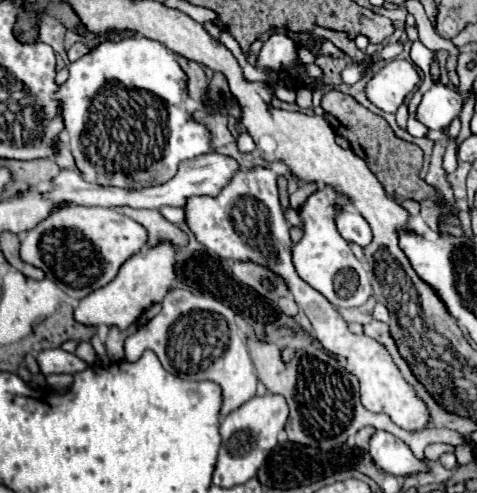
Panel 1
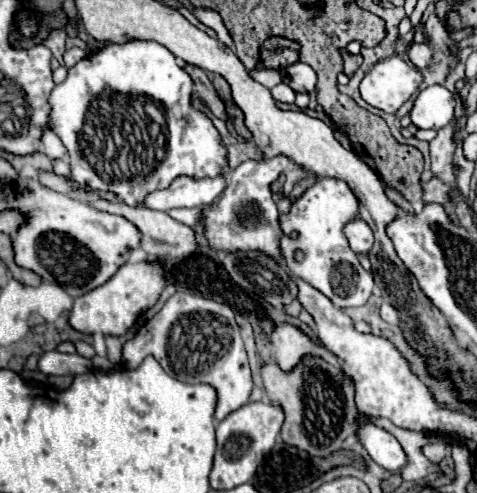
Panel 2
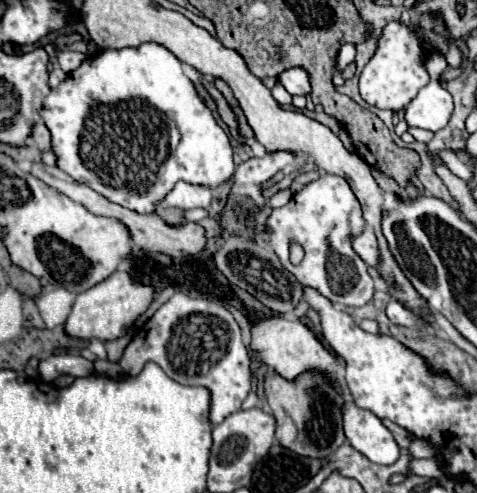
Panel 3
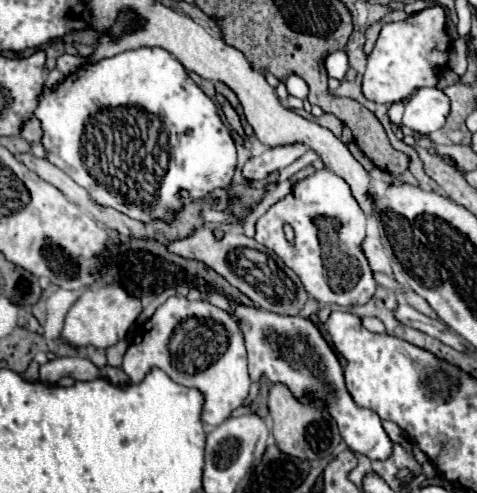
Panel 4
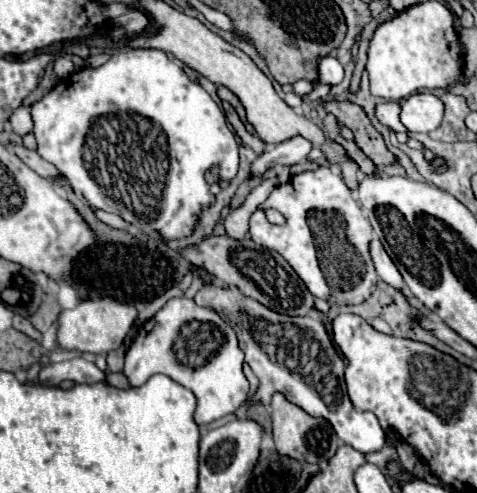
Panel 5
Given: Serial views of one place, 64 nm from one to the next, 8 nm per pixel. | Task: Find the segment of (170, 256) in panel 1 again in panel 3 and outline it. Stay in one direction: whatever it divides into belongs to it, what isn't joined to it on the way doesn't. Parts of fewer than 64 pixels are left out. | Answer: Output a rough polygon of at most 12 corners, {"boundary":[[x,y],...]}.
{"boundary":[[117,270],[80,292],[64,324],[78,340],[126,336],[152,288]]}

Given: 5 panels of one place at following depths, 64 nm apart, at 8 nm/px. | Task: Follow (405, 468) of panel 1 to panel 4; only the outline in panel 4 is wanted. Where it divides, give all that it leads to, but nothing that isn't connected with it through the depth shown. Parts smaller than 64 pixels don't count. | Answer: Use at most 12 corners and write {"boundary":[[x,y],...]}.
{"boundary":[[230,302],[250,376],[322,400],[340,436],[390,456],[378,414],[354,404],[320,328]]}

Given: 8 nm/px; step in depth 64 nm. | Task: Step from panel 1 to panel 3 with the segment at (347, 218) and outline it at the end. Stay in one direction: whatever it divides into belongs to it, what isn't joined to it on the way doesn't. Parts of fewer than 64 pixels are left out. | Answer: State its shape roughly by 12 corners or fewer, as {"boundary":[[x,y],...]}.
{"boundary":[[370,226],[354,238],[354,250],[372,266],[380,266],[376,234]]}

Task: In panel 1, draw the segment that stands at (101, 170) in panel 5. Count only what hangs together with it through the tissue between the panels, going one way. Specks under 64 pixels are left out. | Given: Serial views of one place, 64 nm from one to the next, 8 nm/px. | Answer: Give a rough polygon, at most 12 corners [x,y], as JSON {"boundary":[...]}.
{"boundary":[[106,40],[56,90],[92,184],[164,184],[212,152],[188,76]]}

